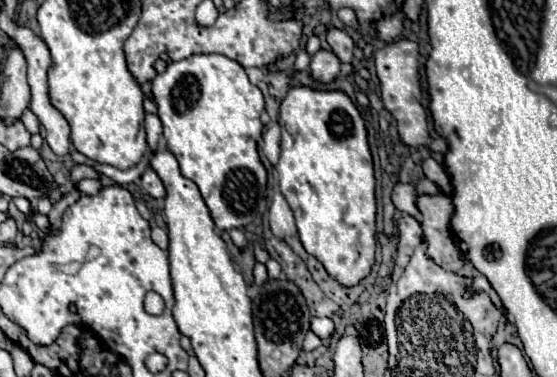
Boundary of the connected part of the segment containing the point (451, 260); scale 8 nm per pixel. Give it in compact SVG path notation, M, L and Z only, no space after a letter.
M418 195L416 205L422 213L422 233L426 243L426 255L444 271L458 271L464 261L450 237L450 215L454 211L450 197Z

